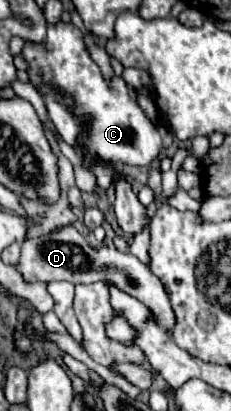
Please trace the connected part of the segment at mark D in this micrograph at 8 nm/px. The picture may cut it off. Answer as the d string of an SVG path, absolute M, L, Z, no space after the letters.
M72 225L62 227L50 235L42 235L36 239L26 239L22 243L22 255L18 263L18 271L26 281L70 281L70 283L96 283L104 281L120 291L136 297L144 303L152 313L158 315L162 327L170 331L174 325L174 313L170 311L170 299L166 299L166 291L158 277L132 253L120 253L114 247L92 247L82 233L78 233Z

